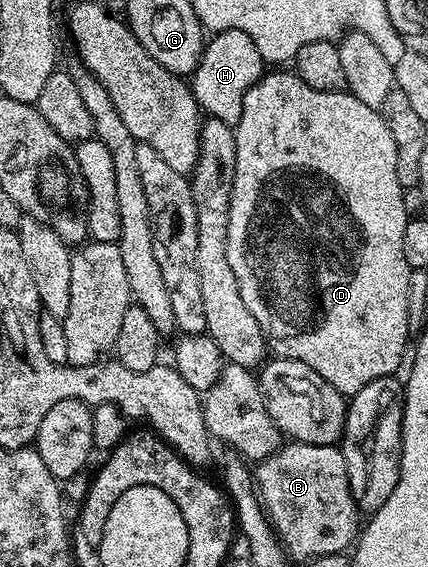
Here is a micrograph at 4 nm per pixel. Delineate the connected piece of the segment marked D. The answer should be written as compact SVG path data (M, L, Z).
M274 69L271 71L274 72L271 75L270 72L263 74L262 78L257 79L248 89L248 93L244 93L240 121L234 127L236 169L234 170L232 201L230 202L230 212L228 213L228 237L226 238L228 262L232 265L232 273L236 273L236 285L240 285L240 297L244 297L244 305L248 305L248 309L252 312L252 317L256 317L256 321L260 321L260 329L264 329L273 354L284 359L304 361L304 365L308 365L308 369L316 369L316 373L320 373L320 377L324 377L328 381L328 385L335 387L343 397L349 397L360 393L360 389L364 389L364 385L368 385L368 381L376 381L376 377L395 374L399 370L397 367L401 365L402 358L404 358L403 363L407 358L408 344L412 339L412 332L408 329L408 281L410 280L412 268L408 265L408 261L404 261L404 229L406 228L407 216L404 209L404 197L402 196L404 188L402 188L400 180L396 177L396 141L392 141L392 133L388 133L388 125L384 121L381 110L364 105L364 101L360 101L354 95L351 95L349 91L312 89L312 85L304 82L293 70Z

